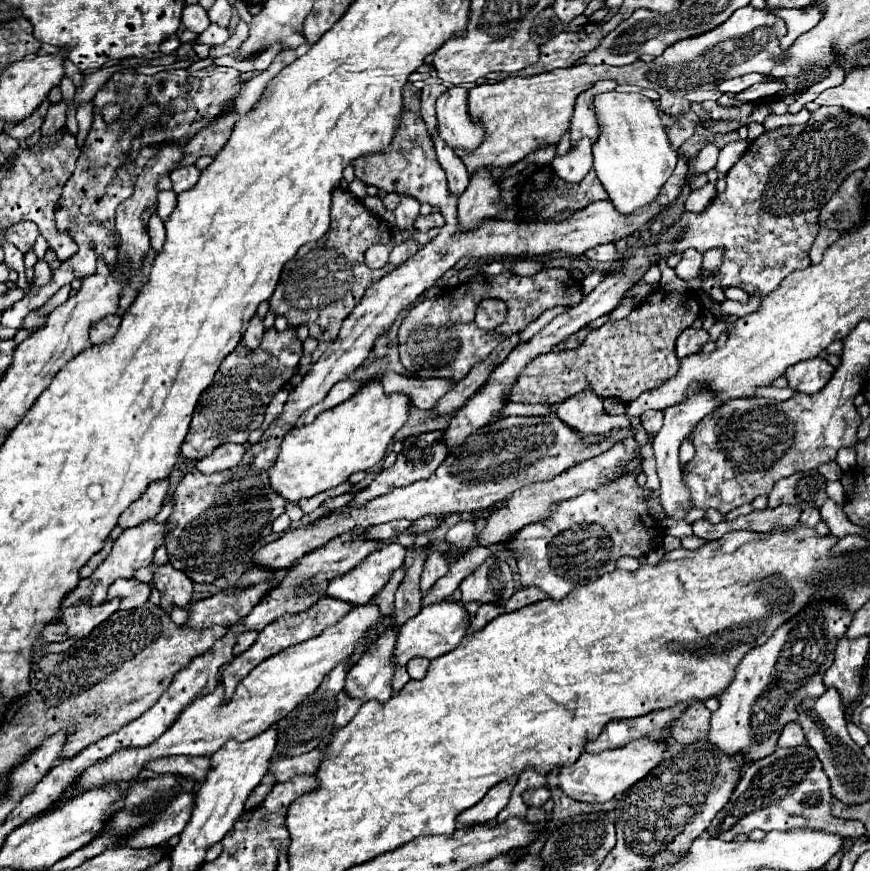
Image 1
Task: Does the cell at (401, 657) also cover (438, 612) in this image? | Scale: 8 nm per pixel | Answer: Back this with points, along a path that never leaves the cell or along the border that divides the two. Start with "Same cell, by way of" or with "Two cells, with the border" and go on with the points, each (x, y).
Same cell, by way of (411, 651), (422, 633)

